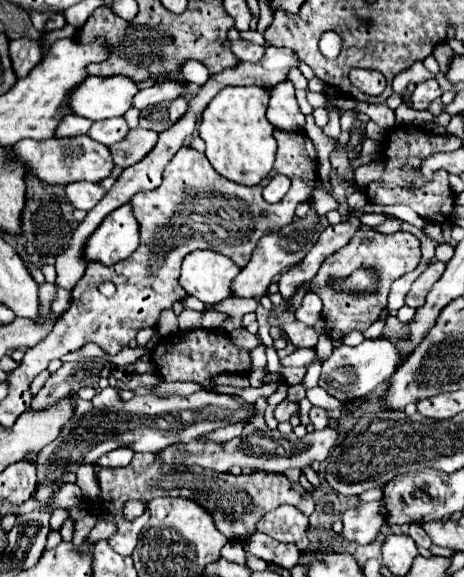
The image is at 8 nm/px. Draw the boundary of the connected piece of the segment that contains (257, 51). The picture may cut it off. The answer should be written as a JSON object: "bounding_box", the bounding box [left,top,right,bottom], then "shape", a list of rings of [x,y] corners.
{"bounding_box":[227,28,265,62],"shape":[[[231,28],[228,31],[227,38],[231,42],[231,52],[233,52],[239,60],[257,62],[257,60],[263,56],[263,52],[265,52],[263,46],[257,46],[257,44],[251,44],[251,42],[243,40],[236,28]]]}

